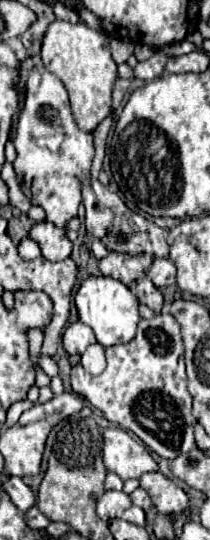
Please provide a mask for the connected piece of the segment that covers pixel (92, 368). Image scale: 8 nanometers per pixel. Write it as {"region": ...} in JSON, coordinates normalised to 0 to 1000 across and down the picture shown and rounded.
{"region":[[[462,633],[462,637],[433,637],[395,659],[386,659],[386,678],[433,689],[433,693],[481,693],[510,678],[510,667],[500,667],[500,644]]]}

